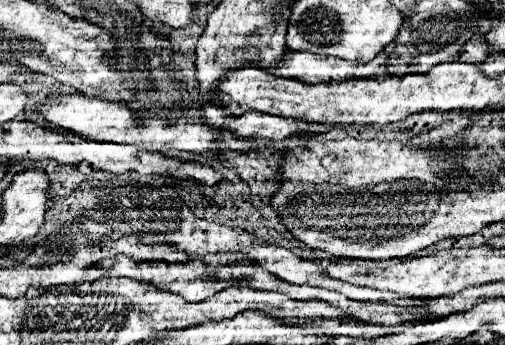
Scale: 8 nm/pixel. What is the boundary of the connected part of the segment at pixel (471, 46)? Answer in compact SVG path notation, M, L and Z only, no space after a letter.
M481 35L473 37L473 41L467 41L465 53L461 53L461 61L465 61L465 63L479 63L485 57L487 57L487 53L485 53L485 39L481 39Z

